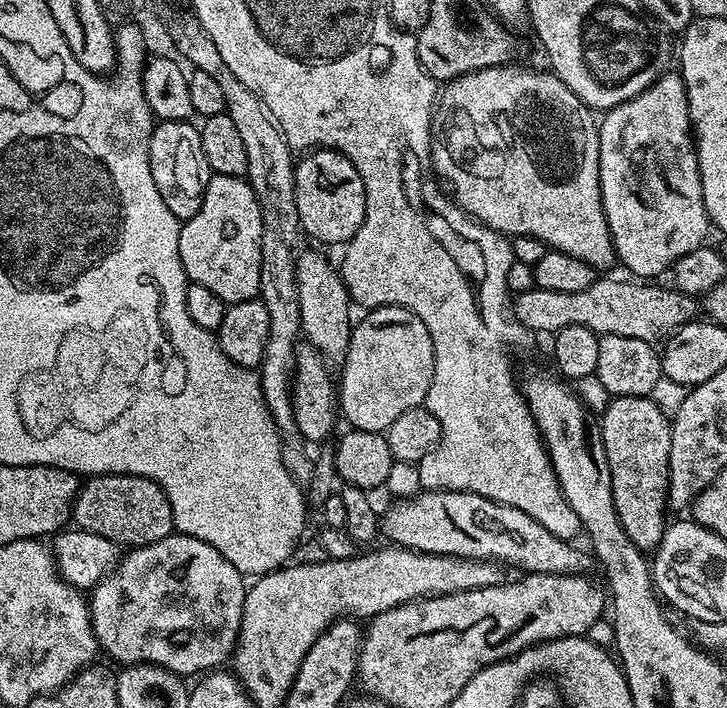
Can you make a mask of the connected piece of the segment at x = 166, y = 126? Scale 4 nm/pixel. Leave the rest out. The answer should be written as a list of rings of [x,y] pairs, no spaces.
[[[162,120],[153,127],[150,138],[150,174],[154,174],[154,186],[158,186],[158,194],[162,194],[162,202],[166,202],[174,218],[183,222],[198,214],[206,186],[214,173],[206,162],[206,154],[202,154],[202,138],[195,123]]]

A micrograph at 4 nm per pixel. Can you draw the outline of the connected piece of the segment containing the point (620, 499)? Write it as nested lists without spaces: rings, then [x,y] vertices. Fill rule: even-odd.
[[[613,397],[600,419],[600,437],[610,466],[612,497],[622,530],[641,550],[655,550],[665,532],[664,512],[668,507],[668,463],[671,421],[651,397]],[[649,548],[649,549],[648,549]]]

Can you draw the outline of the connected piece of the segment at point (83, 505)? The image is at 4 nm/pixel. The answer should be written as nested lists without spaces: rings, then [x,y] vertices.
[[[94,476],[81,483],[72,504],[75,527],[90,534],[102,534],[121,549],[131,550],[162,542],[173,535],[172,507],[164,489],[141,476]]]

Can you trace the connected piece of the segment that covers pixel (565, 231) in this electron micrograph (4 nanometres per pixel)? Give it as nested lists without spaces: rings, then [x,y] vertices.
[[[501,66],[499,68],[478,68],[474,72],[462,74],[457,80],[449,80],[443,85],[438,96],[438,116],[444,119],[444,148],[448,151],[448,160],[452,163],[452,188],[456,191],[455,203],[459,204],[469,217],[479,220],[486,227],[492,228],[509,238],[513,236],[529,236],[538,238],[553,252],[570,254],[570,258],[582,258],[591,268],[603,270],[617,263],[616,247],[612,244],[612,235],[606,222],[606,214],[602,206],[602,190],[600,189],[600,130],[593,109],[588,108],[562,82],[555,72],[535,72],[532,68],[516,68],[517,66]]]

